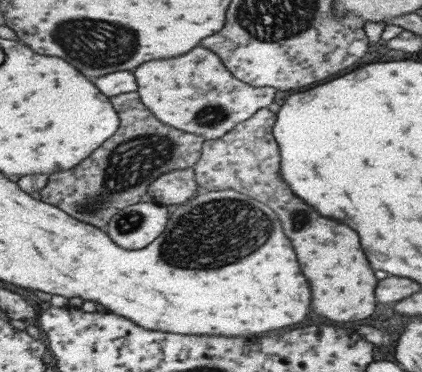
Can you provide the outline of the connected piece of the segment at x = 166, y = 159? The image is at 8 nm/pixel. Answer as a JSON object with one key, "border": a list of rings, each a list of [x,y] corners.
{"border":[[[139,92],[118,94],[111,97],[121,118],[118,132],[102,147],[84,160],[80,168],[58,172],[50,178],[48,186],[40,192],[42,200],[54,204],[77,220],[84,220],[98,228],[108,228],[110,220],[123,208],[136,205],[150,185],[163,174],[196,166],[203,155],[204,136],[182,132],[164,124],[143,103]]]}

